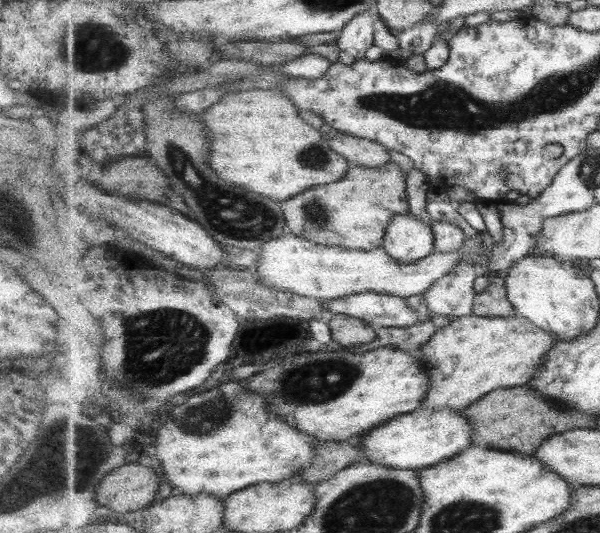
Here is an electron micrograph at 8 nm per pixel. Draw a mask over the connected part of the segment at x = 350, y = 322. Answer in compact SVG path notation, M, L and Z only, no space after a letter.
M345 314L332 315L328 324L333 341L344 347L368 344L377 339L377 330L371 323Z

